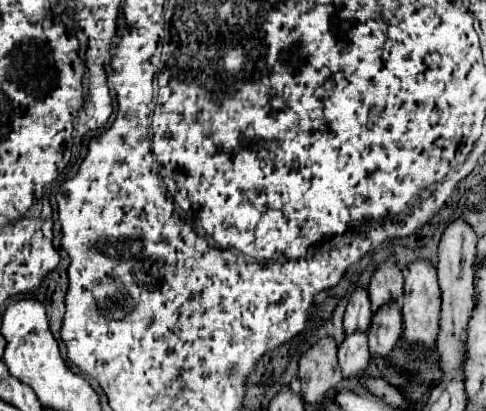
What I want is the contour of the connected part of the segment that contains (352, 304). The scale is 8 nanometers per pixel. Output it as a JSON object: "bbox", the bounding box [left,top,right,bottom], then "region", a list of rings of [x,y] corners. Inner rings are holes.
{"bbox":[344,288,372,334],"region":[[[356,288],[350,296],[350,302],[348,302],[348,308],[344,314],[346,334],[350,334],[354,330],[368,330],[370,320],[372,320],[372,308],[370,308],[368,290]]]}

